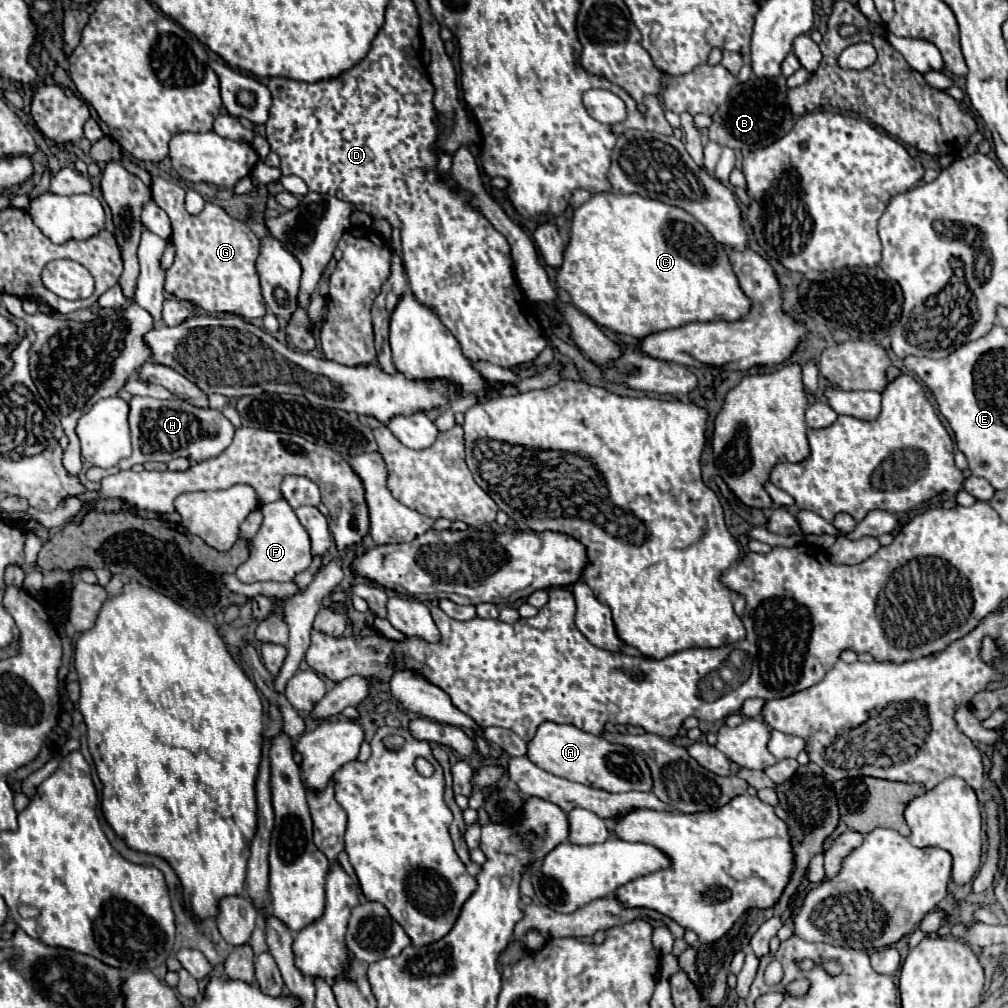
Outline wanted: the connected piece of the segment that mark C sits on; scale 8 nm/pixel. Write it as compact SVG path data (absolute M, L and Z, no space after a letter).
M614 191L592 195L572 213L570 241L556 281L558 287L570 293L572 303L594 323L636 339L676 329L692 321L738 321L750 311L750 299L740 289L726 249L722 251L720 245L716 247L714 237L704 225L690 213L684 213L684 209Z

